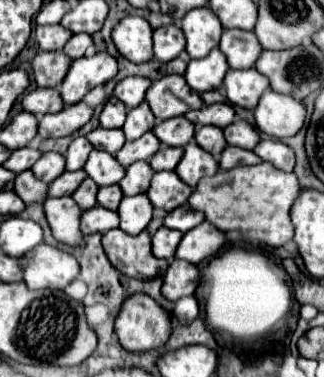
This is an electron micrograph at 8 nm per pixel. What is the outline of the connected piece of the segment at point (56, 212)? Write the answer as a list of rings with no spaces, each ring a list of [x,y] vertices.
[[[48,197],[44,201],[44,213],[58,241],[66,245],[82,245],[80,233],[80,207],[72,197]]]

